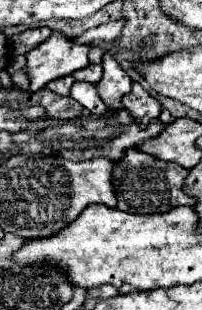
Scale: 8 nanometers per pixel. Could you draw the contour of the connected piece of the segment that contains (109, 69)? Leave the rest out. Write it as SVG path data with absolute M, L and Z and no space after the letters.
M105 53L103 57L103 79L97 83L97 93L107 101L107 109L121 109L121 97L131 91L131 79L119 67L119 63Z

